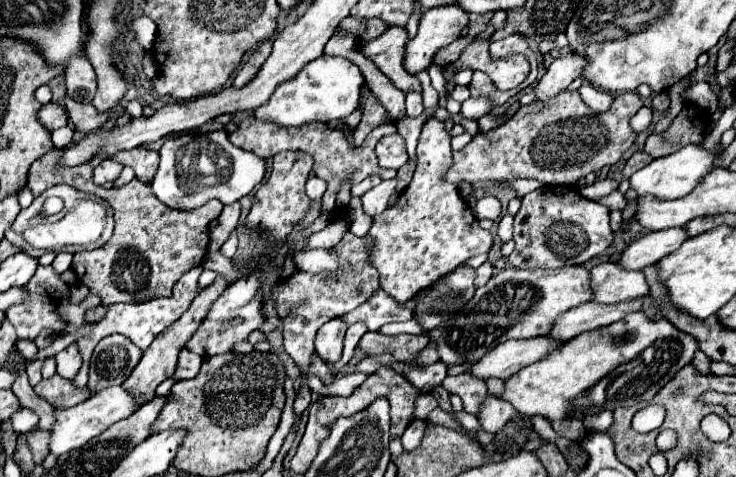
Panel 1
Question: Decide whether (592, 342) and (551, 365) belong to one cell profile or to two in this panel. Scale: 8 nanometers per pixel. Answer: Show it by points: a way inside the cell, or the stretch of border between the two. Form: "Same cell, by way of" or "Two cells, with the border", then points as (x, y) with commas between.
Same cell, by way of (571, 352)

